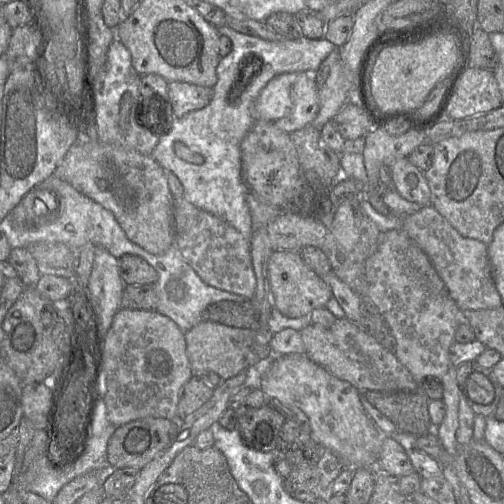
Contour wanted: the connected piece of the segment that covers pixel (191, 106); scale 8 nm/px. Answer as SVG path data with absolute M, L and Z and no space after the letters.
M168 82L168 95L176 118L204 108L212 98L212 88L191 83Z

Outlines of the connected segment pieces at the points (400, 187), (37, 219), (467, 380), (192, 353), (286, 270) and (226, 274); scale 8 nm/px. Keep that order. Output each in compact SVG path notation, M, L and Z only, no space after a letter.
M408 157L395 160L390 169L394 188L403 198L422 207L431 205L431 191L425 172L414 166Z
M35 186L11 210L6 220L14 228L35 228L46 221L53 221L58 215L59 206L60 199L51 187Z
M475 361L463 362L456 367L457 385L475 415L487 419L493 417L501 399L502 386L498 383L492 369L486 369Z
M208 320L200 321L185 333L186 352L192 376L202 377L208 372L213 372L224 381L258 363L259 357L254 353L256 332Z
M275 250L269 258L268 274L273 307L286 317L309 316L315 308L325 307L333 296L330 287L305 264L299 251Z
M182 198L174 199L175 243L182 257L208 285L251 299L256 277L250 241L225 220L201 210Z

